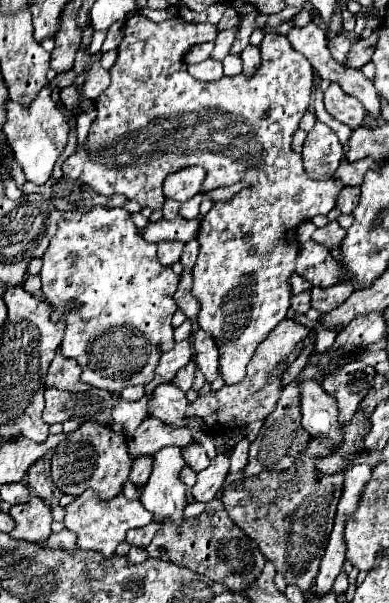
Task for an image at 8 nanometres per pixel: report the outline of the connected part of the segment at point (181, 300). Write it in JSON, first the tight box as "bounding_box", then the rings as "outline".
{"bounding_box":[175,271,201,321],"outline":[[[183,271],[181,281],[179,281],[179,287],[177,287],[177,291],[175,291],[175,301],[177,301],[179,309],[181,309],[191,321],[195,321],[195,317],[197,317],[201,305],[199,305],[199,301],[193,297],[191,285],[193,285],[193,275],[191,275],[189,271]]]}

